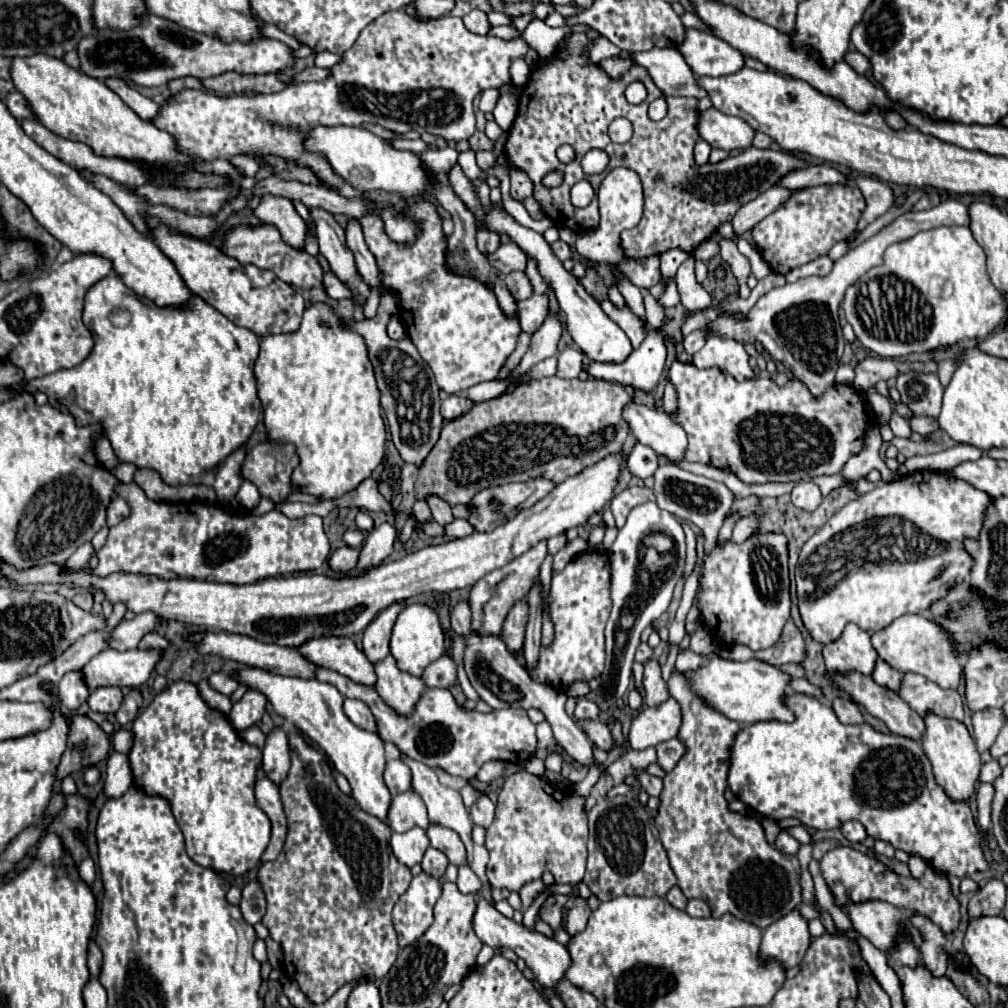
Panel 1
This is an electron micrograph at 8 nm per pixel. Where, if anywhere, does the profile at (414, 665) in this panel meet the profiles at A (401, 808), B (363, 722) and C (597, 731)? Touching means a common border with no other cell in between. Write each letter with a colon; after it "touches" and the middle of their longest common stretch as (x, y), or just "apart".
A: apart
B: apart
C: apart

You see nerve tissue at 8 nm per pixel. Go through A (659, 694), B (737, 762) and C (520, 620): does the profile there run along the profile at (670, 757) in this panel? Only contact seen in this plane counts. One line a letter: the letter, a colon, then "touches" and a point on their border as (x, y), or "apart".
A: apart
B: apart
C: apart

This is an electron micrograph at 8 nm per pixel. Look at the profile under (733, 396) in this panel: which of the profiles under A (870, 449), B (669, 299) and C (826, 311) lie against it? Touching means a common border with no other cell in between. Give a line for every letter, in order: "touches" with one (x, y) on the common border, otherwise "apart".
A: touches (861, 448)
B: apart
C: touches (809, 388)

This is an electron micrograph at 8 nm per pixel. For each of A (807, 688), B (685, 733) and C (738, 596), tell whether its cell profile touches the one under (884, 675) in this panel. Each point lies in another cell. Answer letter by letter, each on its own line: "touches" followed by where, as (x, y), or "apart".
A: apart
B: apart
C: apart

